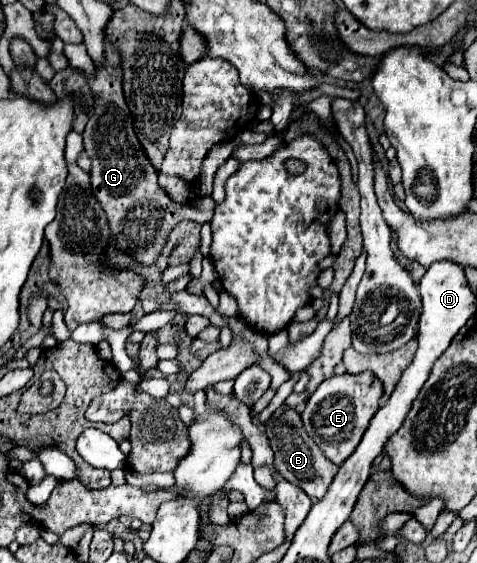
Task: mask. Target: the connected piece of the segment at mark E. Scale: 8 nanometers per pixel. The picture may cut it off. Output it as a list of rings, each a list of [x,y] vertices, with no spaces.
[[[360,372],[360,374],[342,374],[332,376],[324,380],[318,390],[310,396],[306,402],[306,414],[302,412],[302,422],[312,436],[312,440],[318,444],[320,450],[334,462],[342,464],[360,444],[372,416],[380,408],[380,396],[382,396],[382,382],[372,372]]]

